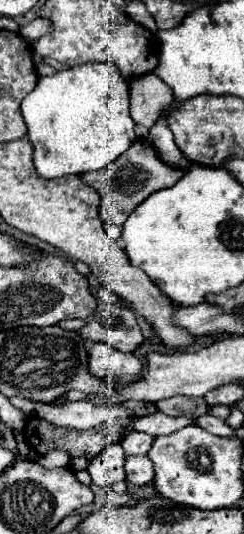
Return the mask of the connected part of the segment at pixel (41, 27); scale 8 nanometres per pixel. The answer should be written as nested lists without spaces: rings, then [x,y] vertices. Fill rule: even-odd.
[[[35,18],[31,24],[27,24],[27,26],[23,26],[19,32],[25,36],[25,38],[31,38],[31,40],[37,40],[37,38],[41,38],[43,34],[47,34],[47,30],[49,30],[49,26],[47,26],[47,22],[43,22],[41,18]]]

